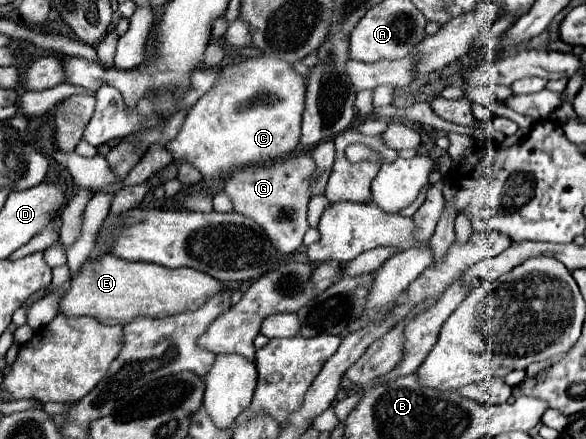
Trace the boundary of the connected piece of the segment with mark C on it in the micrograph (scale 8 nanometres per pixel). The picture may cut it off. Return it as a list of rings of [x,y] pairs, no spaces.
[[[261,56],[225,66],[219,82],[189,110],[181,132],[167,144],[175,160],[189,160],[203,178],[219,178],[231,168],[267,164],[299,146],[305,78],[291,64]]]

